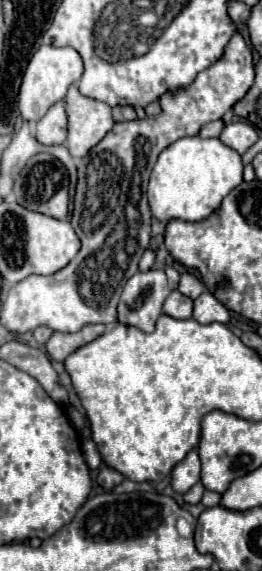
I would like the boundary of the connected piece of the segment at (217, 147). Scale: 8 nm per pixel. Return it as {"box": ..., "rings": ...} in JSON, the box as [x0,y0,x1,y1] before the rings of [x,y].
{"box":[148,137,242,221],"rings":[[[182,137],[170,143],[158,157],[148,185],[148,201],[152,215],[162,221],[202,221],[210,217],[222,203],[222,199],[242,183],[242,157],[234,149],[226,147],[220,139]]]}

